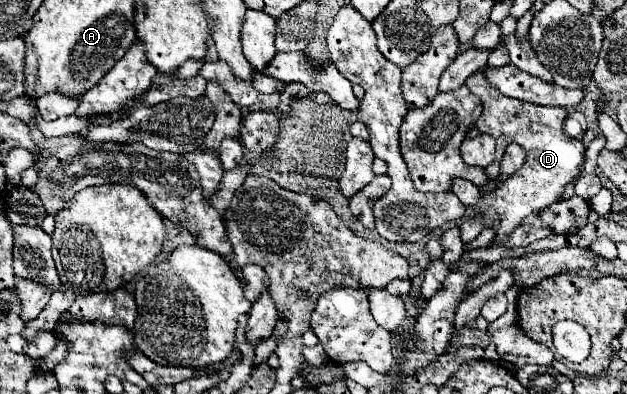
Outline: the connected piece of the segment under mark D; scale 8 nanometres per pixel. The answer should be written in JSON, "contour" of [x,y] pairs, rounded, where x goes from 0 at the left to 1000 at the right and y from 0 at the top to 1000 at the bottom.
{"contour":[[[759,180],[743,201],[743,221],[769,251],[769,292],[759,307],[759,322],[788,348],[791,358],[791,398],[775,424],[775,444],[781,454],[791,454],[797,444],[797,404],[804,393],[807,368],[826,363],[839,378],[839,414],[813,444],[810,454],[797,459],[788,500],[791,500],[791,541],[797,556],[794,591],[785,612],[785,622],[801,622],[801,607],[810,602],[842,546],[868,536],[874,520],[887,515],[896,505],[896,485],[903,485],[903,470],[912,464],[925,444],[925,424],[931,414],[931,383],[935,368],[925,353],[903,348],[896,338],[896,312],[903,302],[903,277],[900,272],[868,272],[868,266],[852,266],[839,261],[829,251],[813,251],[801,241],[794,226],[788,226],[775,195],[772,180]]]}

